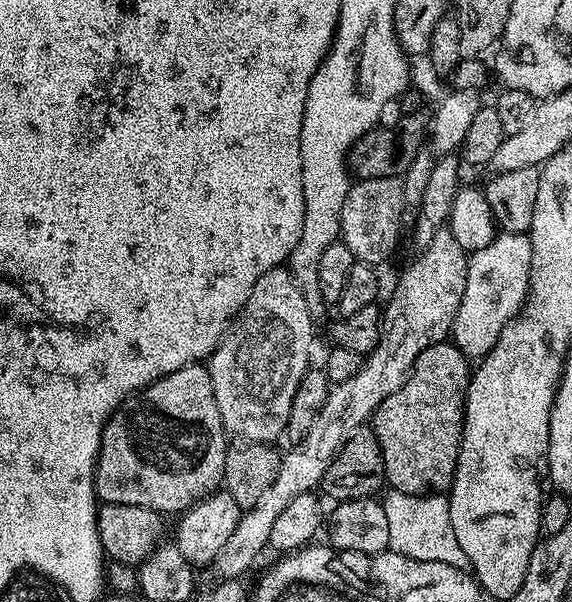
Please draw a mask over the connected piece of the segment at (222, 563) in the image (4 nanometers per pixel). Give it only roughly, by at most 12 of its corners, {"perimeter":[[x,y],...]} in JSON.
{"perimeter":[[448,227],[384,302],[379,343],[330,388],[217,556],[237,579],[275,518],[452,334],[469,259]]}

